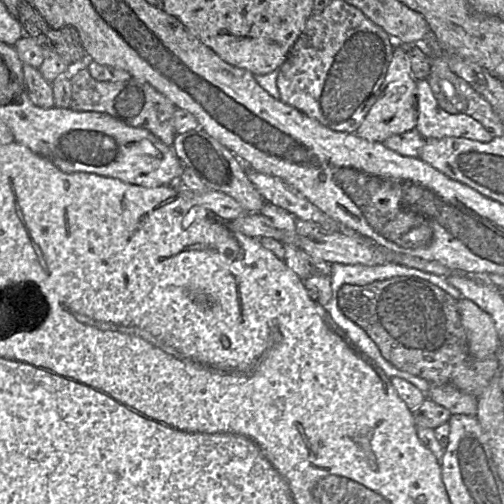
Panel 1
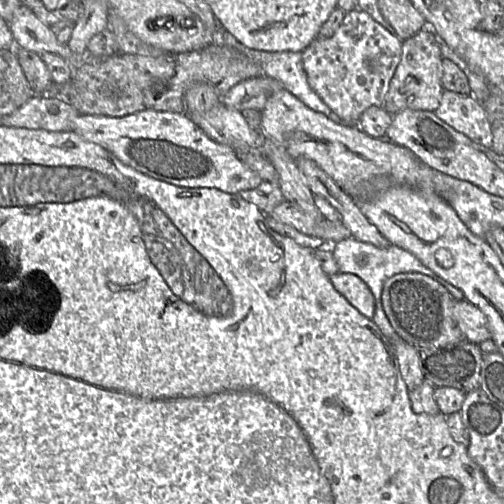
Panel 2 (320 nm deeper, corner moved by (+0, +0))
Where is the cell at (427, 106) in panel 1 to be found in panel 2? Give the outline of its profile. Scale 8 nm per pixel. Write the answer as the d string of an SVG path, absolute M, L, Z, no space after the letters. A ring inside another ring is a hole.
M444 90L434 113L471 141L492 148L493 135L486 112L473 96Z

